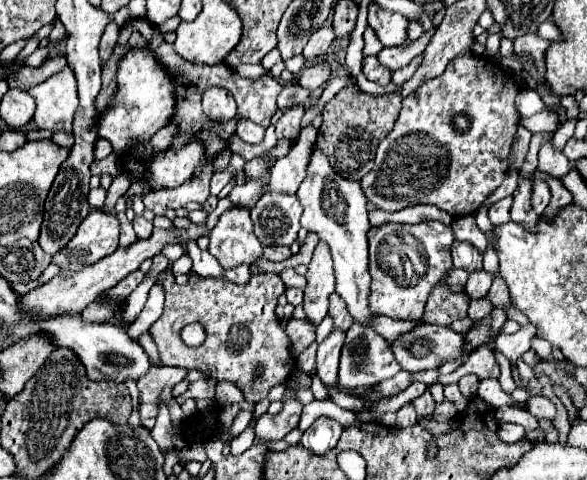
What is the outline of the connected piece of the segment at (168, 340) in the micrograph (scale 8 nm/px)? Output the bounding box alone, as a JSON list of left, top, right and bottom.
[151,271,295,403]

